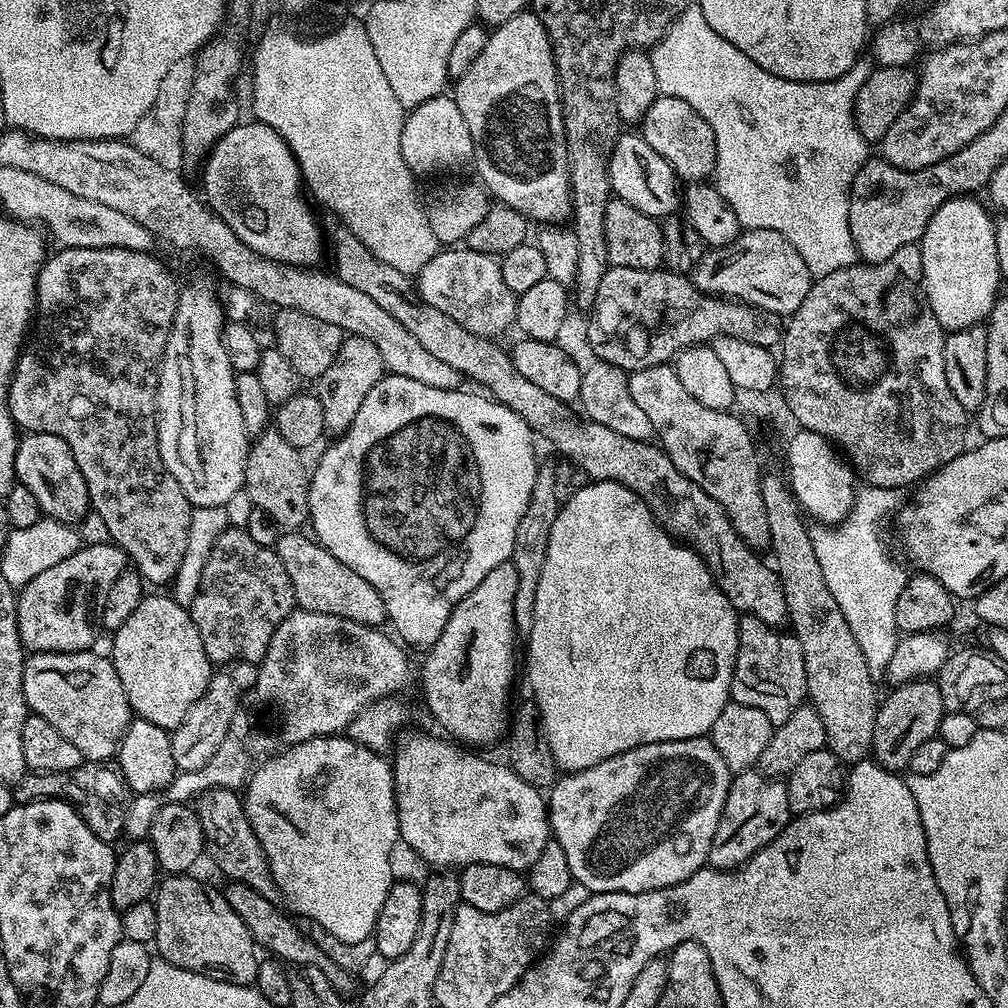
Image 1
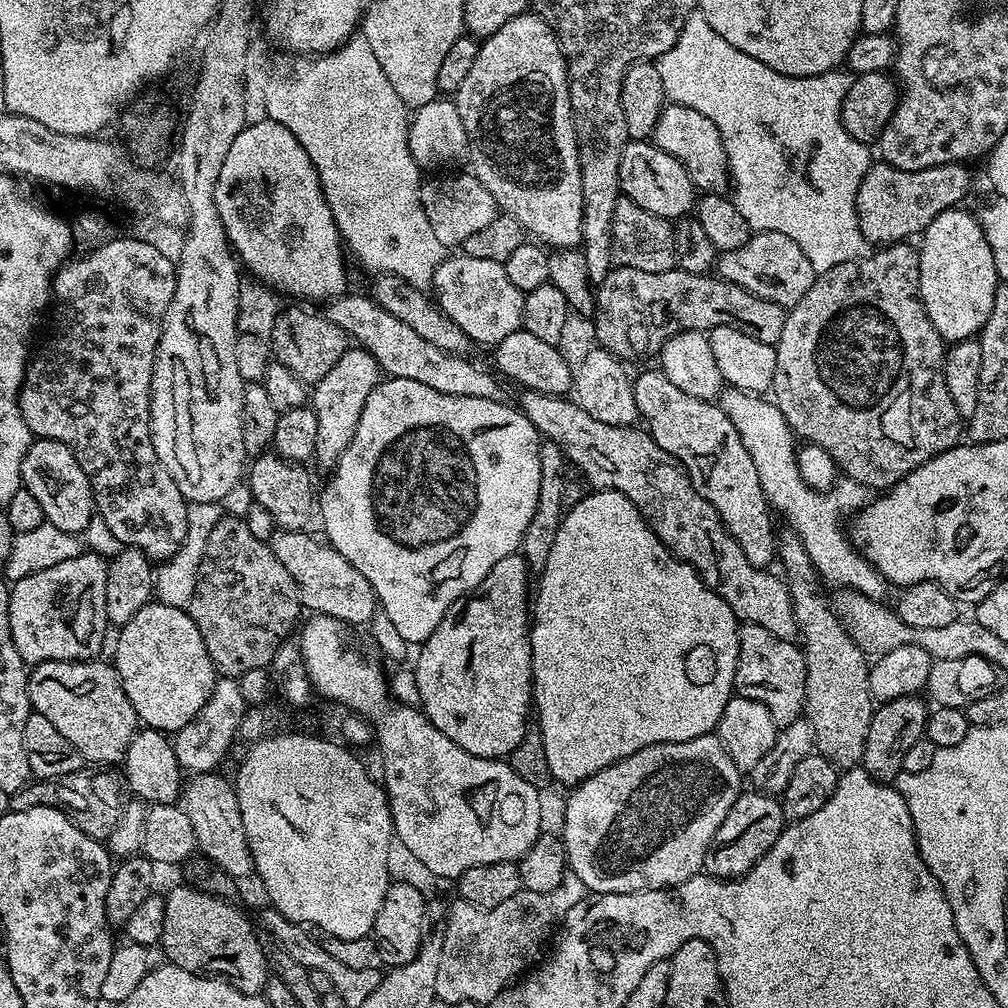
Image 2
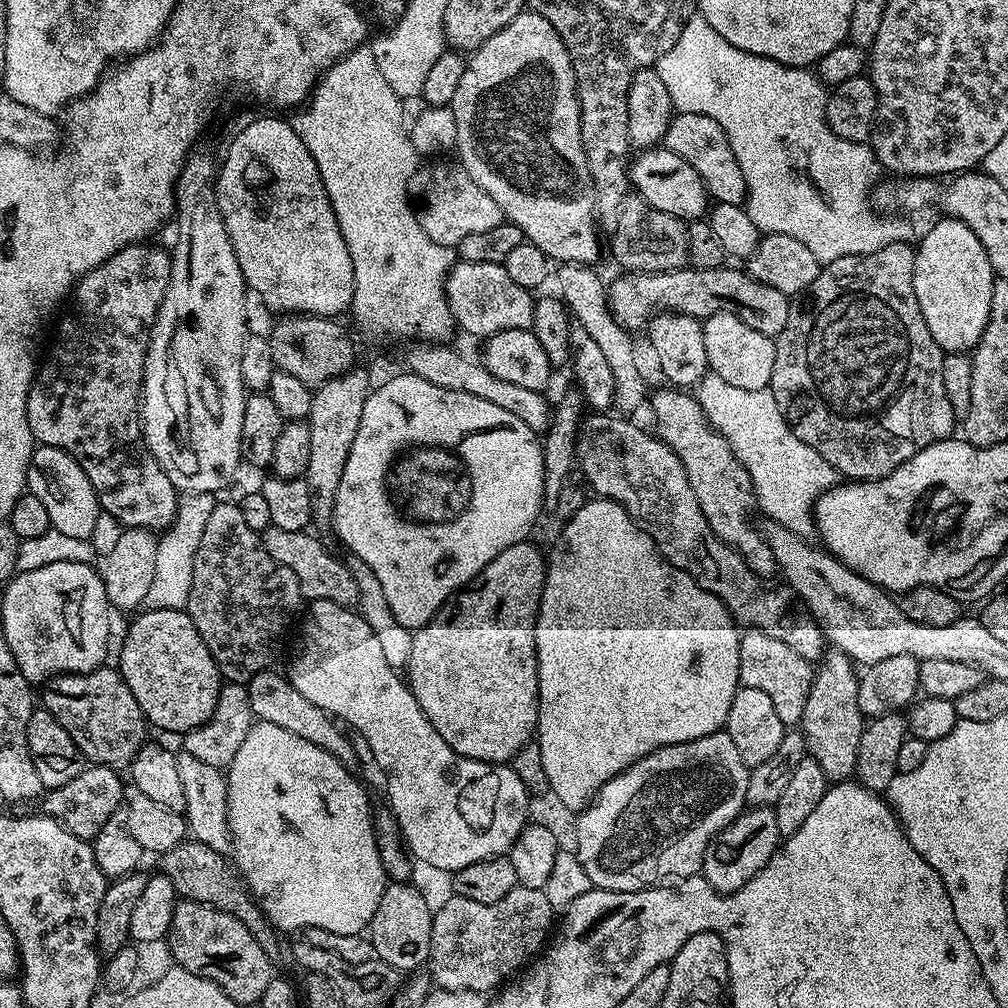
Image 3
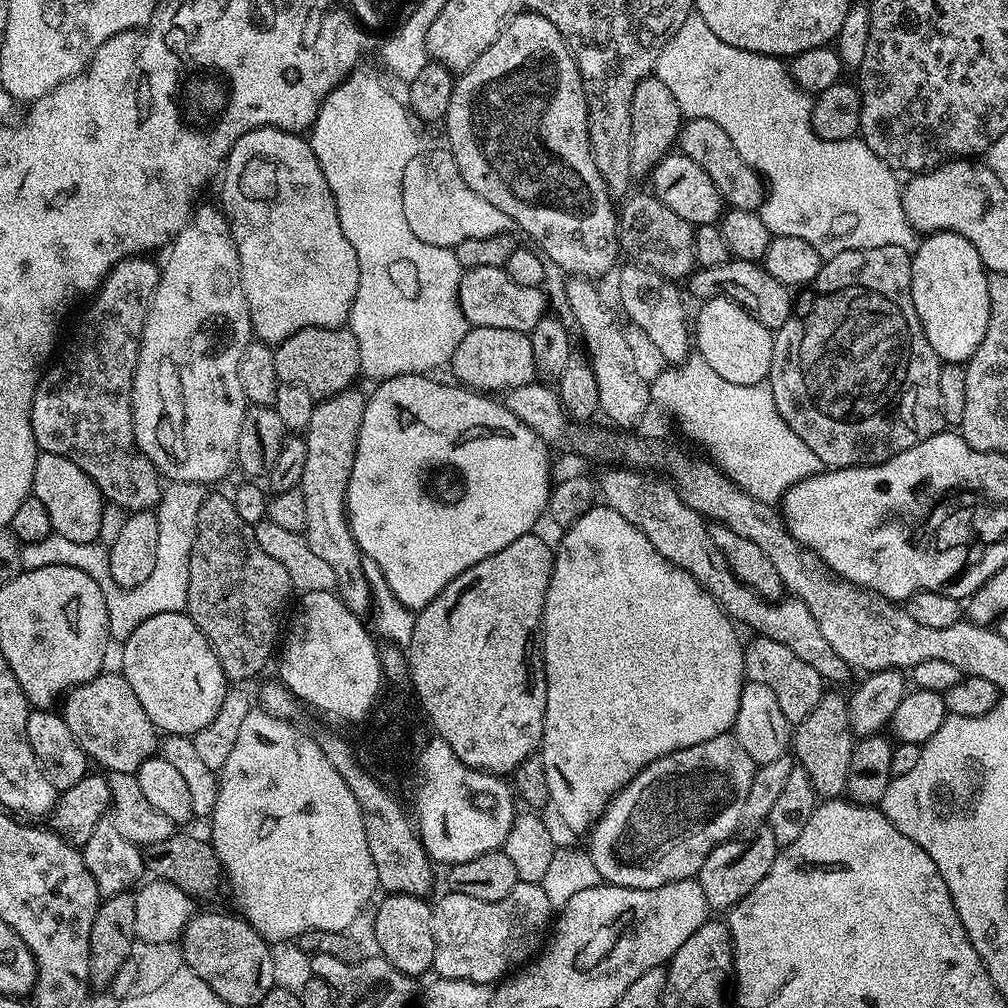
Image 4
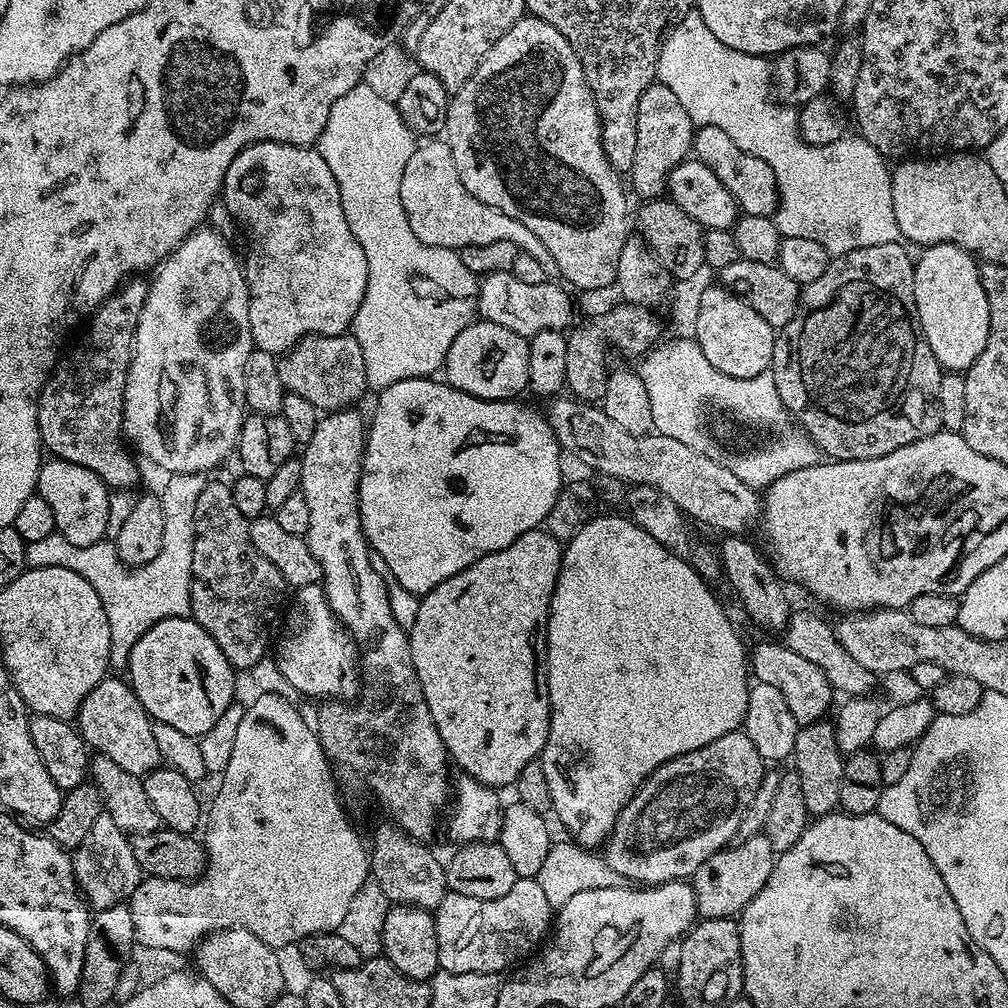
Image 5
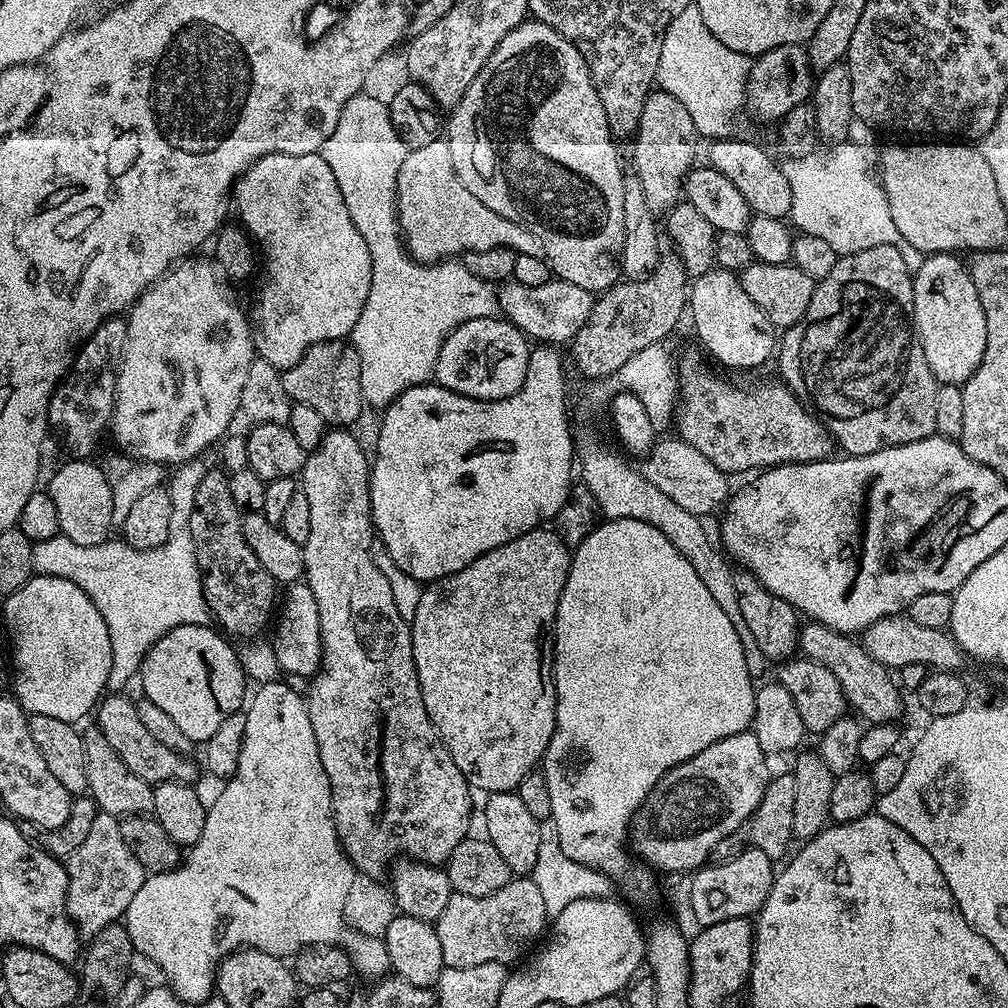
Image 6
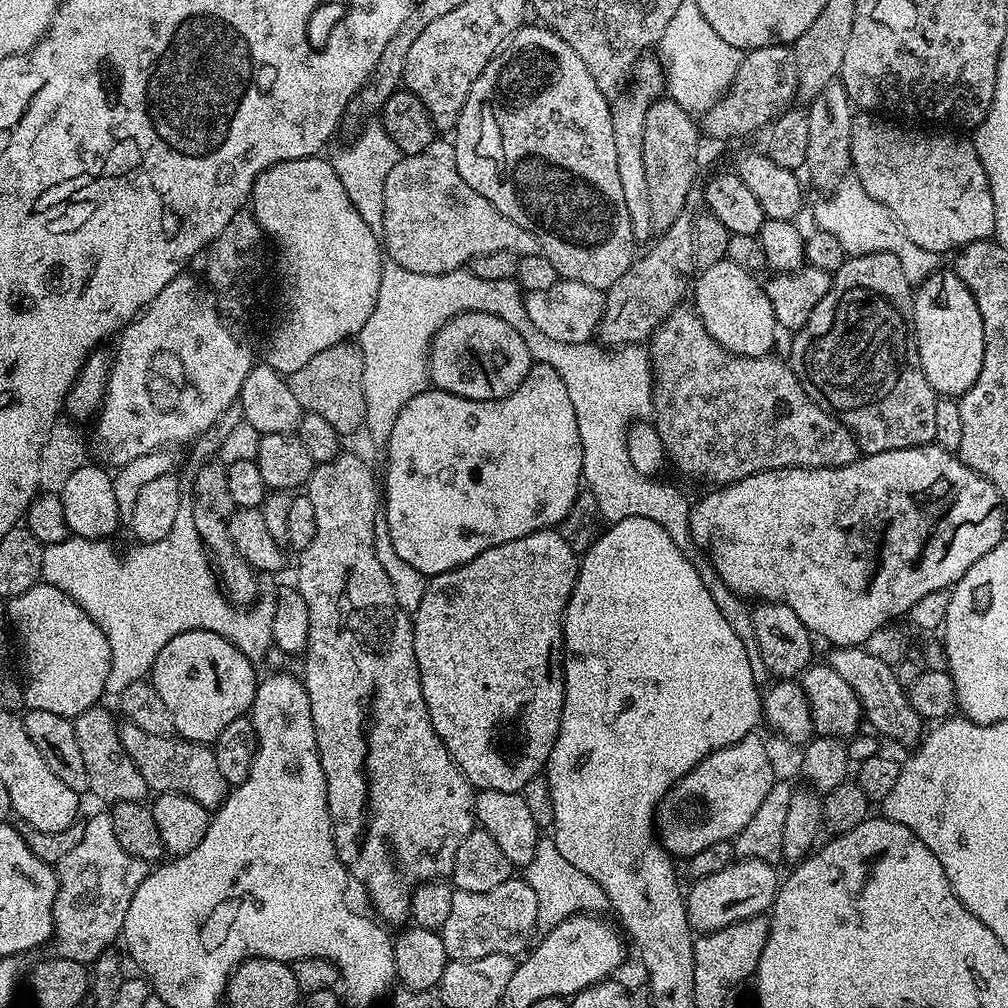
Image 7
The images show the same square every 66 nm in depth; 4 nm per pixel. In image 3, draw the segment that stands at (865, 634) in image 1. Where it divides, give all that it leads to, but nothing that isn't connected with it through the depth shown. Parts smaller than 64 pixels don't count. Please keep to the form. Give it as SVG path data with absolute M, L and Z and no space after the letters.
M711 374L704 377L694 389L696 400L700 409L704 411L704 417L718 434L722 434L730 442L734 454L744 464L744 469L753 474L758 474L758 500L764 504L776 504L775 519L781 521L794 534L805 538L811 537L814 532L814 509L817 498L824 492L831 492L838 483L838 474L782 418L782 410L778 410L778 402L774 402L774 394L768 389L742 390L739 386L730 386L730 382L722 382L722 378Z

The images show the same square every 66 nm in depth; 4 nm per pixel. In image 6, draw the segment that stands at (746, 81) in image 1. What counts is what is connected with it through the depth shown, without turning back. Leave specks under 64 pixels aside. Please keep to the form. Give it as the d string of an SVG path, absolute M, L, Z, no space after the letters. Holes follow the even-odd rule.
M689 2L686 10L670 22L662 38L662 54L658 58L656 84L659 91L674 94L690 118L694 118L694 126L701 137L728 138L733 135L732 127L736 124L736 115L746 104L746 81L752 70L749 57L730 50L730 46L722 46L710 30L706 30L706 22L702 22L702 14L698 14L695 2ZM841 142L829 147L829 152L821 151L804 158L788 158L783 161L782 167L786 174L786 182L790 182L790 224L797 233L814 238L822 238L834 246L834 250L840 256L849 256L858 250L870 250L870 246L886 246L892 244L902 254L902 262L910 270L919 268L924 261L925 253L919 252L910 242L904 240L903 234L894 226L894 218L890 214L890 202L884 193L884 187L880 185L874 160L868 157L868 152L860 144L853 142Z

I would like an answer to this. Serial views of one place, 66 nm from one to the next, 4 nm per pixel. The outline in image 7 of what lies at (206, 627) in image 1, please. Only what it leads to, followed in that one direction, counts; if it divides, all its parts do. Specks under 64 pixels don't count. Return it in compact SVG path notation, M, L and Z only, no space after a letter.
M218 457L203 463L193 473L192 489L192 513L194 514L194 526L198 530L200 540L209 552L223 591L228 598L238 606L251 605L259 595L257 573L252 565L241 558L237 548L230 538L228 520L235 511L235 504L230 498L230 490L227 487L227 465Z

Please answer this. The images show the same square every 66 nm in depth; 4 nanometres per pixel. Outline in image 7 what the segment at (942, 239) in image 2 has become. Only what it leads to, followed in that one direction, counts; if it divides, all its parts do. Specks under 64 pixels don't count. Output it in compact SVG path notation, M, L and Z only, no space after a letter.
M937 270L915 289L912 327L926 382L930 382L936 393L944 398L959 398L974 386L974 382L978 382L984 357L982 314L978 314L974 294L966 290L962 278L958 278L955 271Z

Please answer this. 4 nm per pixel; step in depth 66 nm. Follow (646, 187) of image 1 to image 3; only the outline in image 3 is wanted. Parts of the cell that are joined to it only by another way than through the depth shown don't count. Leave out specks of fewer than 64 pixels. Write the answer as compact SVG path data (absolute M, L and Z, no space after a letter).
M663 146L650 148L639 153L640 156L631 161L630 184L635 195L642 197L654 210L662 210L666 214L674 214L674 218L685 222L699 220L709 211L710 197L702 178L698 178L698 170L690 166L683 158L678 158L670 149Z

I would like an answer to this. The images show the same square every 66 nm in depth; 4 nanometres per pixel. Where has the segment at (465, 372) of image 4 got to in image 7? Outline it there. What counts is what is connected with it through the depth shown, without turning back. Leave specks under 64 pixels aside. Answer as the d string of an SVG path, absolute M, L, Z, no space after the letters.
M463 312L449 318L432 339L432 349L428 351L428 375L431 383L441 392L465 396L471 400L501 400L502 397L509 396L518 390L522 378L526 378L533 363L522 334L518 334L510 322L502 322L502 318L494 318L494 314L481 312Z

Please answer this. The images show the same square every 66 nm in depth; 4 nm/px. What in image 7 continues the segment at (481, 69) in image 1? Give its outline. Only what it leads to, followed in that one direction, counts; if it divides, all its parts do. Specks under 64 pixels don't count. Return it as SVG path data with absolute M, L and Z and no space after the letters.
M521 26L512 33L507 44L488 63L486 70L482 70L478 82L470 86L466 106L462 106L462 114L454 129L458 174L462 174L466 186L478 190L478 194L482 194L482 198L489 200L502 214L506 214L510 222L534 234L534 238L540 244L540 251L546 258L550 258L550 262L554 262L554 270L558 270L560 279L586 282L586 286L606 290L614 286L614 282L618 282L622 274L626 274L626 270L634 259L630 214L626 211L626 201L618 178L618 153L614 150L614 126L612 125L614 108L609 97L604 96L602 90L598 90L594 78L590 78L590 70L586 70L586 62L582 62L582 58L574 54L571 46L557 32L547 26L528 27Z

